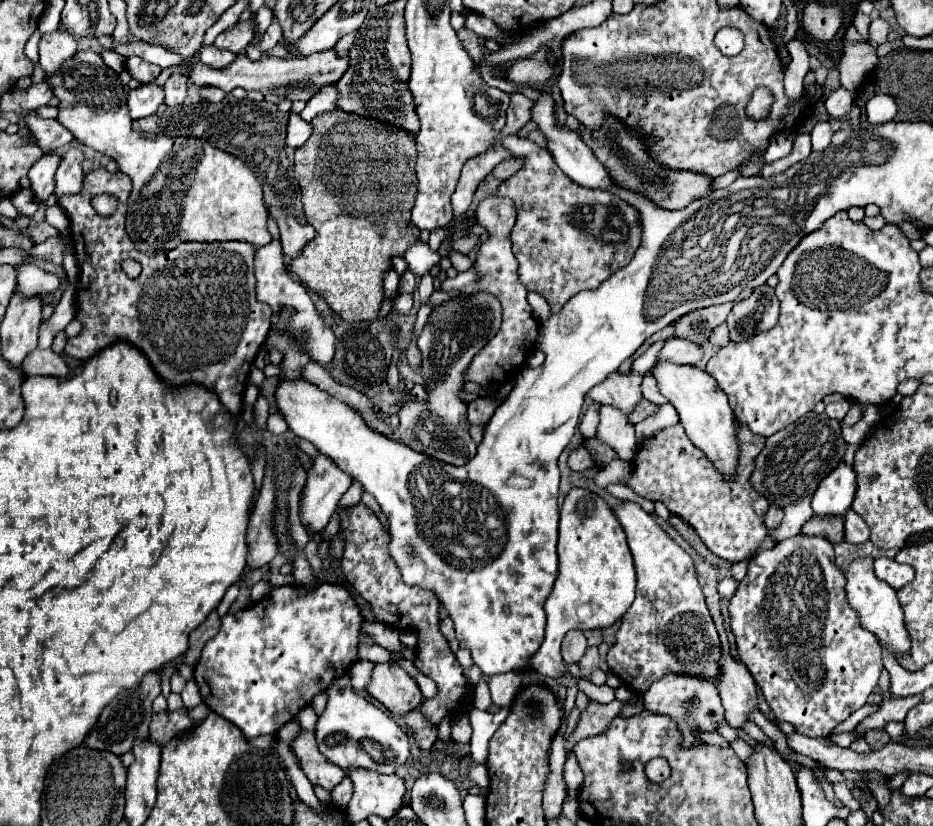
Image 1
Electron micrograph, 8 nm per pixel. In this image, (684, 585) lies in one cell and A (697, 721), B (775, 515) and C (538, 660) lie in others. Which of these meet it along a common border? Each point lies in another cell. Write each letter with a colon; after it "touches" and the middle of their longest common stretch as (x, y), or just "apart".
A: touches (681, 675)
B: apart
C: touches (632, 561)

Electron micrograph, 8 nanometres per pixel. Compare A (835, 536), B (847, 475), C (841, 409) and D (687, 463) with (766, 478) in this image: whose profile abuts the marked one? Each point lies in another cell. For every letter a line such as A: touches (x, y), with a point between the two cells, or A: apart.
A: touches (805, 523)
B: touches (818, 486)
C: touches (831, 417)
D: touches (751, 473)

